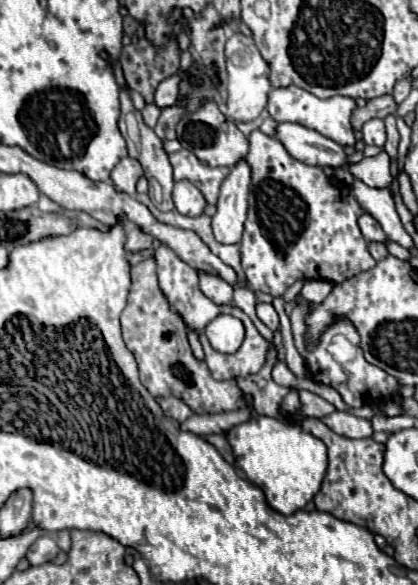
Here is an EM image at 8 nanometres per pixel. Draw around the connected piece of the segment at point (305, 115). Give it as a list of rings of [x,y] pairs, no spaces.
[[[299,86],[271,90],[269,104],[267,104],[267,112],[271,114],[271,118],[275,122],[297,122],[301,126],[307,126],[307,128],[321,132],[323,136],[327,136],[339,144],[355,144],[355,136],[353,136],[353,128],[351,128],[351,112],[355,108],[357,108],[357,104],[353,98],[335,96],[335,98],[321,100]]]

